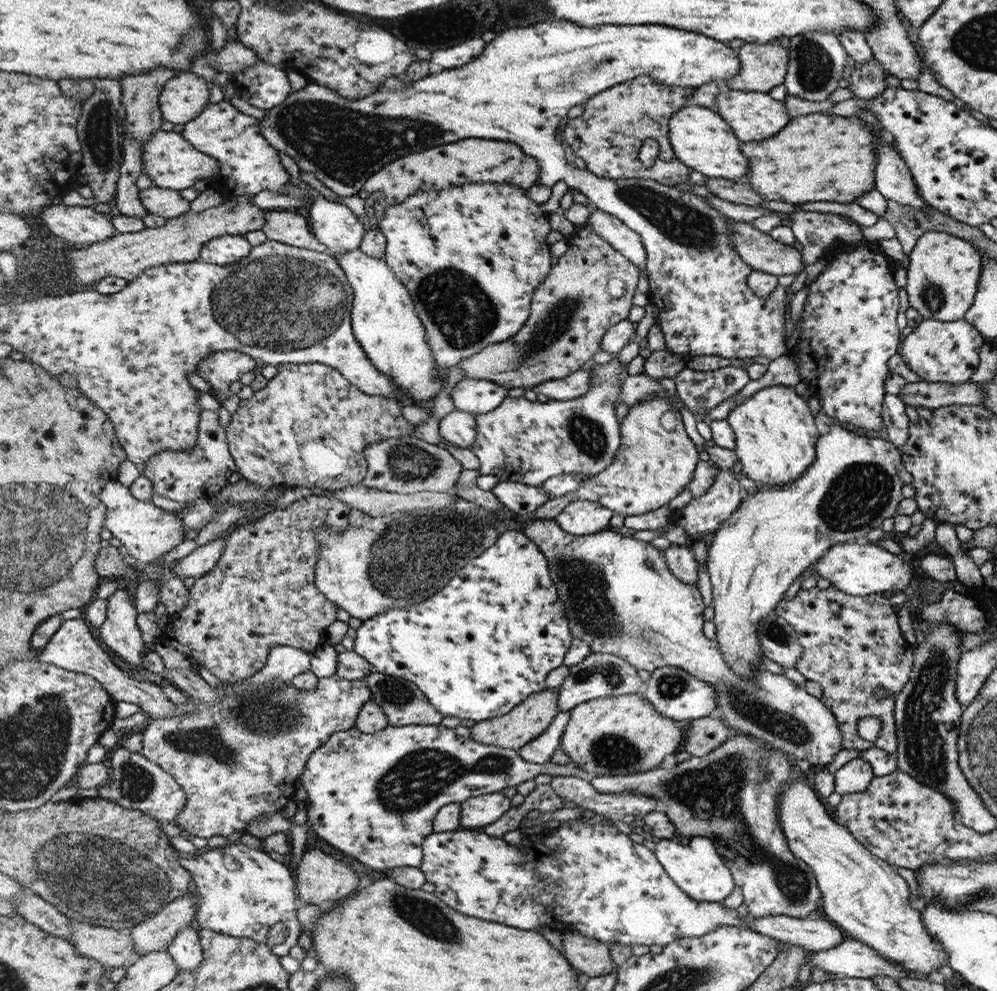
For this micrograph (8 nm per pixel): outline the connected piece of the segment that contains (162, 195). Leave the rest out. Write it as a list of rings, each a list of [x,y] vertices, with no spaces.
[[[156,186],[141,190],[141,199],[150,212],[167,219],[180,218],[191,205],[189,200],[182,198],[180,190]]]

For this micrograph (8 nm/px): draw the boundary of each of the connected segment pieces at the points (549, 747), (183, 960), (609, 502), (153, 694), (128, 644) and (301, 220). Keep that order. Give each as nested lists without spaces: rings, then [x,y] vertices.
[[[560,710],[558,716],[551,722],[551,726],[544,733],[520,748],[519,754],[528,762],[542,764],[548,763],[550,757],[561,746],[561,738],[570,718],[569,710]]]
[[[195,924],[183,928],[169,948],[172,956],[179,963],[180,971],[192,973],[201,966],[204,955],[199,941],[199,931]]]
[[[650,397],[640,401],[629,408],[628,414],[620,421],[619,433],[621,443],[613,464],[599,472],[596,476],[589,478],[580,484],[579,490],[566,494],[561,498],[551,499],[544,502],[536,512],[532,513],[531,519],[556,519],[572,502],[580,500],[598,502],[601,506],[607,507],[616,514],[623,514],[624,517],[648,514],[652,510],[658,510],[662,506],[670,505],[680,494],[684,492],[684,486],[692,482],[694,468],[698,468],[698,450],[690,436],[684,430],[682,415],[671,402],[664,397]]]
[[[83,617],[69,619],[65,621],[62,629],[54,636],[50,645],[48,645],[38,659],[48,664],[55,664],[82,674],[89,674],[97,678],[112,693],[112,696],[120,702],[132,702],[140,704],[146,713],[150,713],[154,719],[172,718],[181,714],[179,705],[172,702],[166,691],[155,683],[137,680],[134,674],[124,672],[114,660],[112,656],[98,644],[96,636],[92,634],[88,622]]]
[[[119,587],[109,600],[109,617],[100,629],[104,643],[133,668],[144,668],[144,650],[146,642],[138,626],[139,610],[124,591]]]
[[[267,210],[262,232],[267,240],[280,241],[300,248],[318,250],[319,240],[308,227],[306,218],[293,210]]]

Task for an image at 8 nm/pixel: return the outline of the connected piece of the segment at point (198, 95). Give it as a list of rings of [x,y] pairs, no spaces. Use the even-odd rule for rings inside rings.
[[[180,74],[168,82],[161,94],[161,107],[165,118],[175,124],[194,120],[209,103],[211,85],[196,74]]]

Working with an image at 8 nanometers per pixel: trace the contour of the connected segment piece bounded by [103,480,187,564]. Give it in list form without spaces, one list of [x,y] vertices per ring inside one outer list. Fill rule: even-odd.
[[[120,480],[112,481],[103,491],[103,502],[108,507],[108,520],[105,523],[113,537],[122,541],[132,557],[146,564],[163,559],[165,554],[178,548],[184,542],[187,528],[180,512],[166,512],[153,503],[136,498],[131,487]]]

